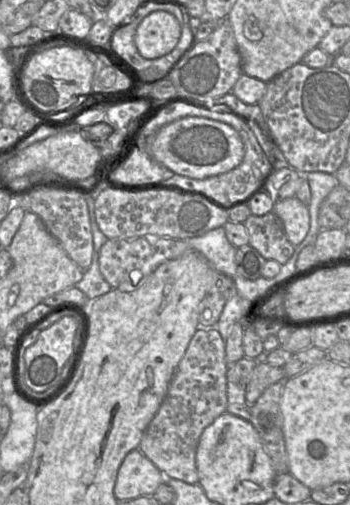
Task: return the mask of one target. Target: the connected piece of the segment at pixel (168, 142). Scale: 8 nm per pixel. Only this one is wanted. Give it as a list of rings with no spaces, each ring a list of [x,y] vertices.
[[[188,116],[162,127],[155,135],[150,156],[176,175],[205,179],[231,171],[243,161],[244,144],[238,132],[226,123]]]

